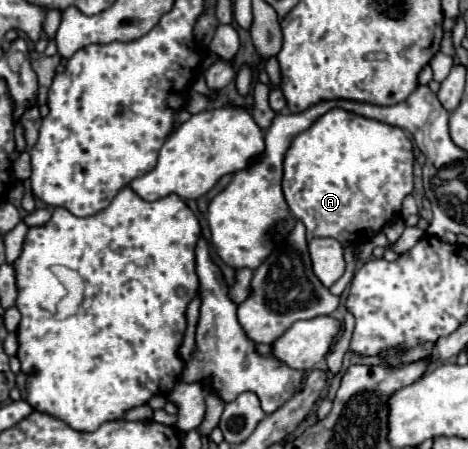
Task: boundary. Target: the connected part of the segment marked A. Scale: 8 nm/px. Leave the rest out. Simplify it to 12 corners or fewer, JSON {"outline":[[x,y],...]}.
{"outline":[[331,108],[293,138],[307,240],[371,240],[413,192],[405,130]]}

